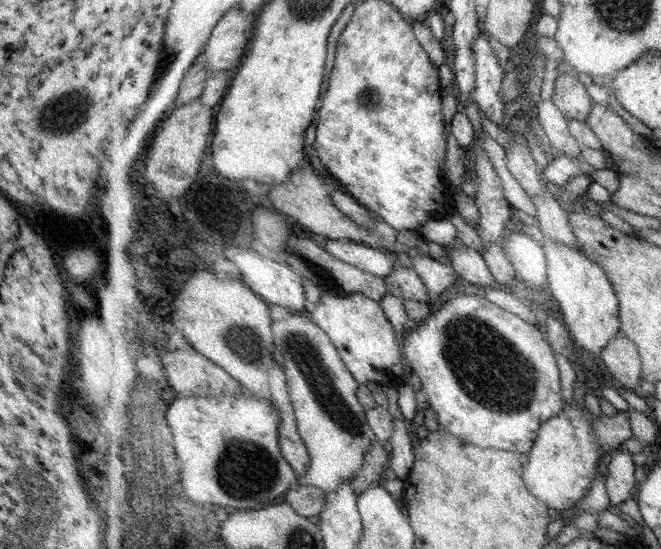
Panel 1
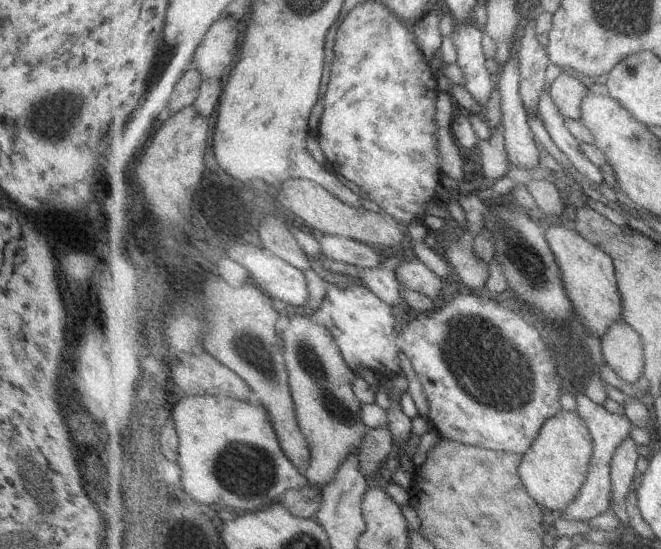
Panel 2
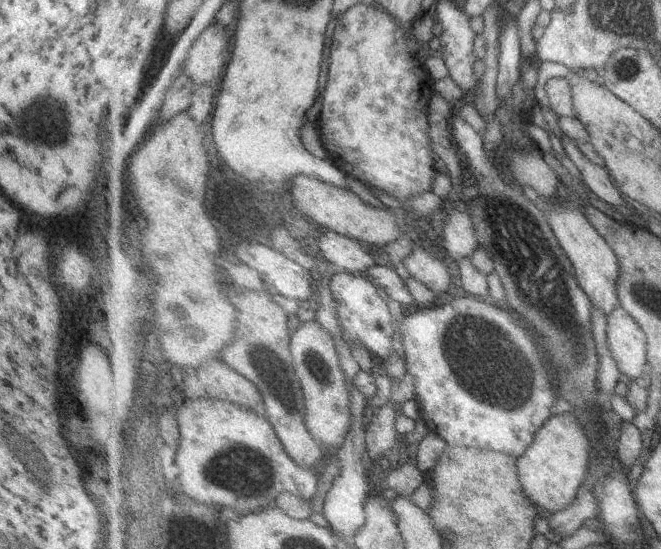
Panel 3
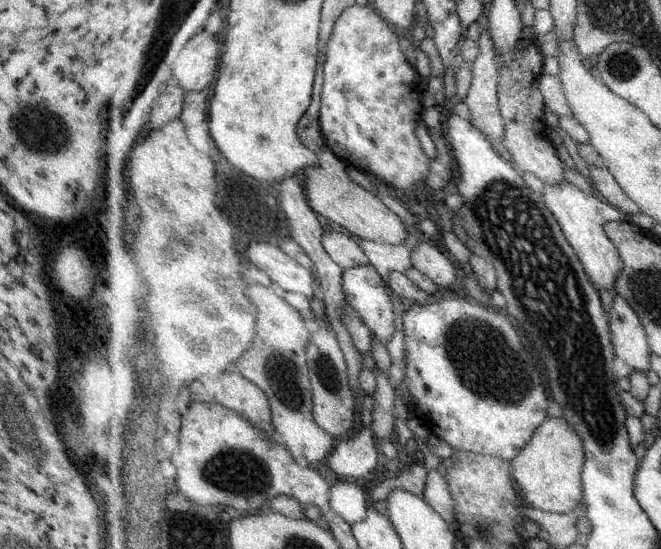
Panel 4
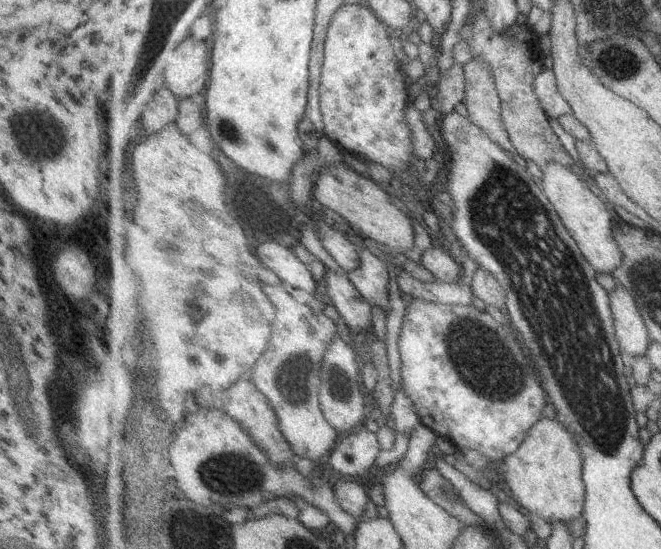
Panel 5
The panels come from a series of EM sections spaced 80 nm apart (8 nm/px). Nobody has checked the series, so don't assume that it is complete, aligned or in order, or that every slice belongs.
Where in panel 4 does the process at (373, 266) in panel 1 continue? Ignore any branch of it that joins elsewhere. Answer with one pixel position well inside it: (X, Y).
(347, 252)

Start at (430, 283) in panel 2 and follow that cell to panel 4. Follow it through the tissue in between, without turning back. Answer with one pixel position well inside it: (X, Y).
(431, 261)

